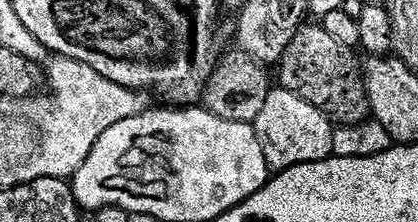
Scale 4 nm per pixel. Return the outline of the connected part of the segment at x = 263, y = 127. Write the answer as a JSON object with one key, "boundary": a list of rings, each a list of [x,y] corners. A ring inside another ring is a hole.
{"boundary":[[[280,88],[270,89],[267,104],[263,104],[263,112],[259,112],[252,127],[257,133],[270,171],[280,172],[299,164],[322,162],[333,154],[334,123],[330,122],[326,114],[319,112],[319,108],[295,96],[295,92]]]}

